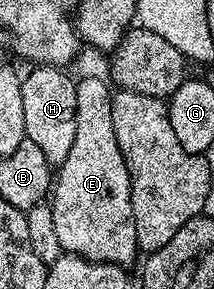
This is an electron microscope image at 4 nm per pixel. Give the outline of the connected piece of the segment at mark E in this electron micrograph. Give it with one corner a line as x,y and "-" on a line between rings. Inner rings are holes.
86,77
76,84
76,139
68,159
57,166
56,180
52,185
52,219
56,222
56,235
60,239
63,254
75,253
89,261
108,261
112,265
130,267
140,257
136,239
136,223
132,215
132,195
130,194
130,176
120,155
116,143
116,131
112,131
112,85
109,80
98,77

